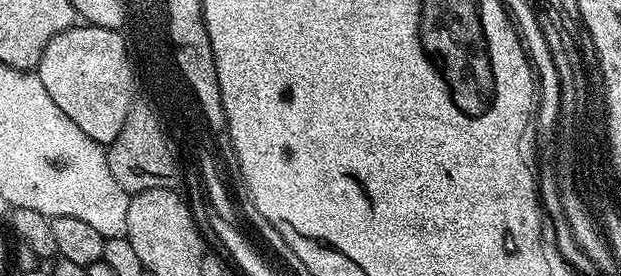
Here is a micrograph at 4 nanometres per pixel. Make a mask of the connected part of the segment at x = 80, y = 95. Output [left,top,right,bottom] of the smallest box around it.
[35,25,131,145]

